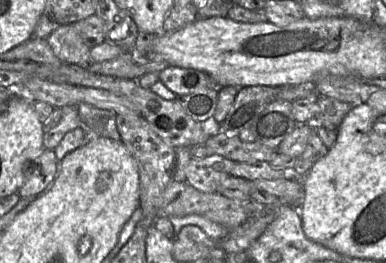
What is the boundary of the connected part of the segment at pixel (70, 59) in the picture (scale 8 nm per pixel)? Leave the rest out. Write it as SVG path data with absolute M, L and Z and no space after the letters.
M73 24L58 25L46 38L53 53L63 62L87 68L92 62L90 50Z

